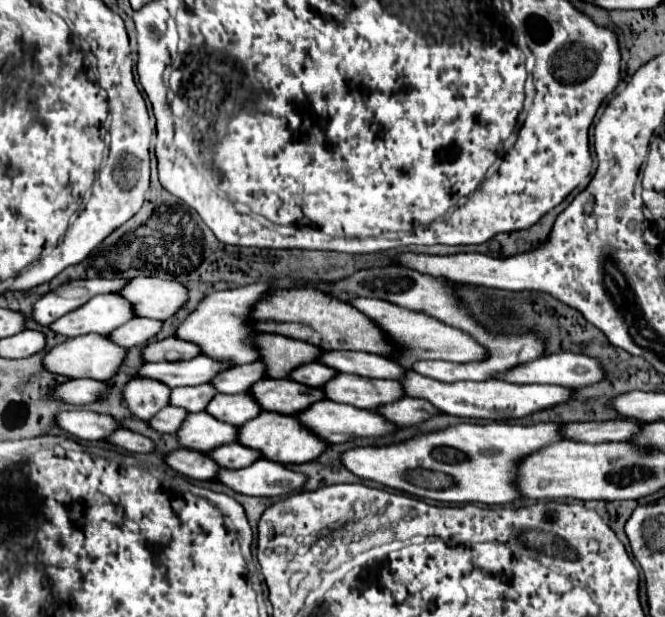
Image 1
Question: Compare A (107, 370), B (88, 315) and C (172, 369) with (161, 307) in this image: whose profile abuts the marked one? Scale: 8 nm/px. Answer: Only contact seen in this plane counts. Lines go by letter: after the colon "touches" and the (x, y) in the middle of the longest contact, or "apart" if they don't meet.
A: apart
B: touches (130, 302)
C: apart

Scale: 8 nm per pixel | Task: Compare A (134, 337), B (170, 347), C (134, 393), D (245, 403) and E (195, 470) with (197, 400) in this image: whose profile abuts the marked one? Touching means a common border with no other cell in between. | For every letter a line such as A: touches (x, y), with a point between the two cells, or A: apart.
A: apart
B: apart
C: touches (169, 396)
D: touches (211, 400)
E: apart

